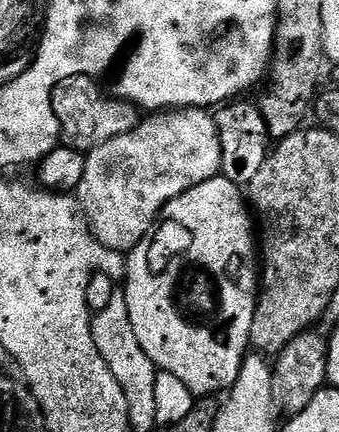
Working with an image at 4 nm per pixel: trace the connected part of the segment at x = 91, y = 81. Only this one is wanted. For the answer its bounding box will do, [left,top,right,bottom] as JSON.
[51,77,141,151]

